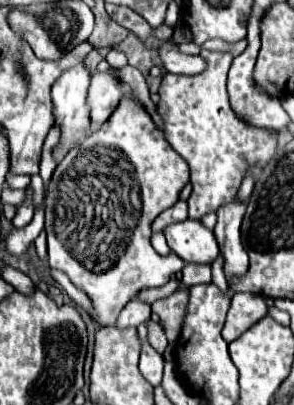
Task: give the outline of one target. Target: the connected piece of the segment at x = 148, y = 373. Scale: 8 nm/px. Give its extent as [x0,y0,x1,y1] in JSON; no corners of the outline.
[139,324,163,388]

